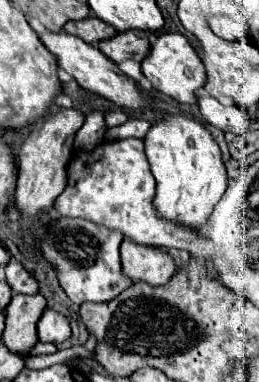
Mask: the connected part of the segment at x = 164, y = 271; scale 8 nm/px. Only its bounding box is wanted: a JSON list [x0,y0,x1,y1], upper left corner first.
[121,240,175,286]

